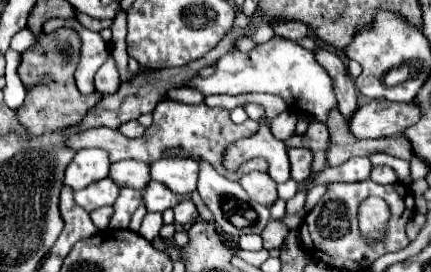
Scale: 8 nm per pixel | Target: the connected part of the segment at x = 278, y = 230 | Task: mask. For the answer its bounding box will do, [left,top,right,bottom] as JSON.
[262,221,290,249]

